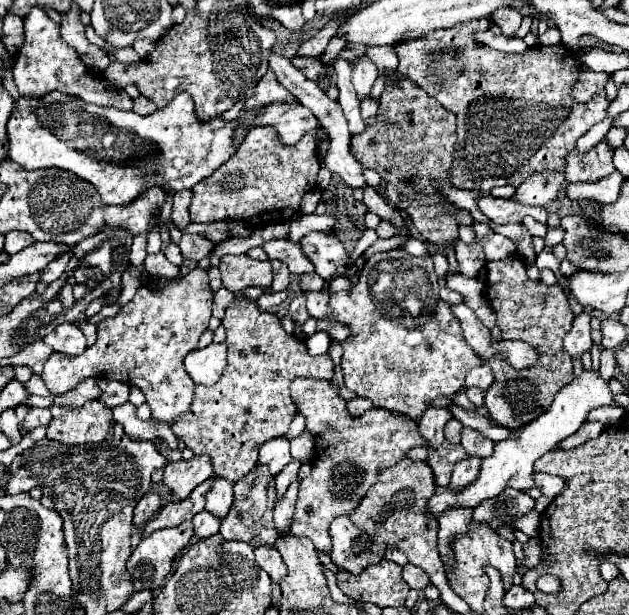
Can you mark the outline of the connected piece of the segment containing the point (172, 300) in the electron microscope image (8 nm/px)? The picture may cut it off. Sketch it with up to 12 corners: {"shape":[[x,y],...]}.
{"shape":[[204,269],[144,283],[82,355],[52,353],[52,395],[138,385],[152,419],[192,403],[184,357],[208,329]]}

